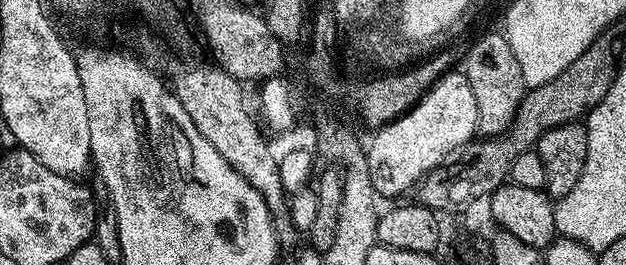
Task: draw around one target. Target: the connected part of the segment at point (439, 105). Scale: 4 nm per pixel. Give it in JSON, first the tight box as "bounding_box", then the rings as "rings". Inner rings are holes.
{"bounding_box":[367,69,478,196],"rings":[[[456,69],[441,75],[415,107],[379,128],[373,134],[376,136],[372,144],[367,144],[370,181],[377,196],[404,195],[407,191],[409,194],[426,173],[440,166],[464,144],[473,142],[477,125],[478,105],[474,105],[467,77]]]}

